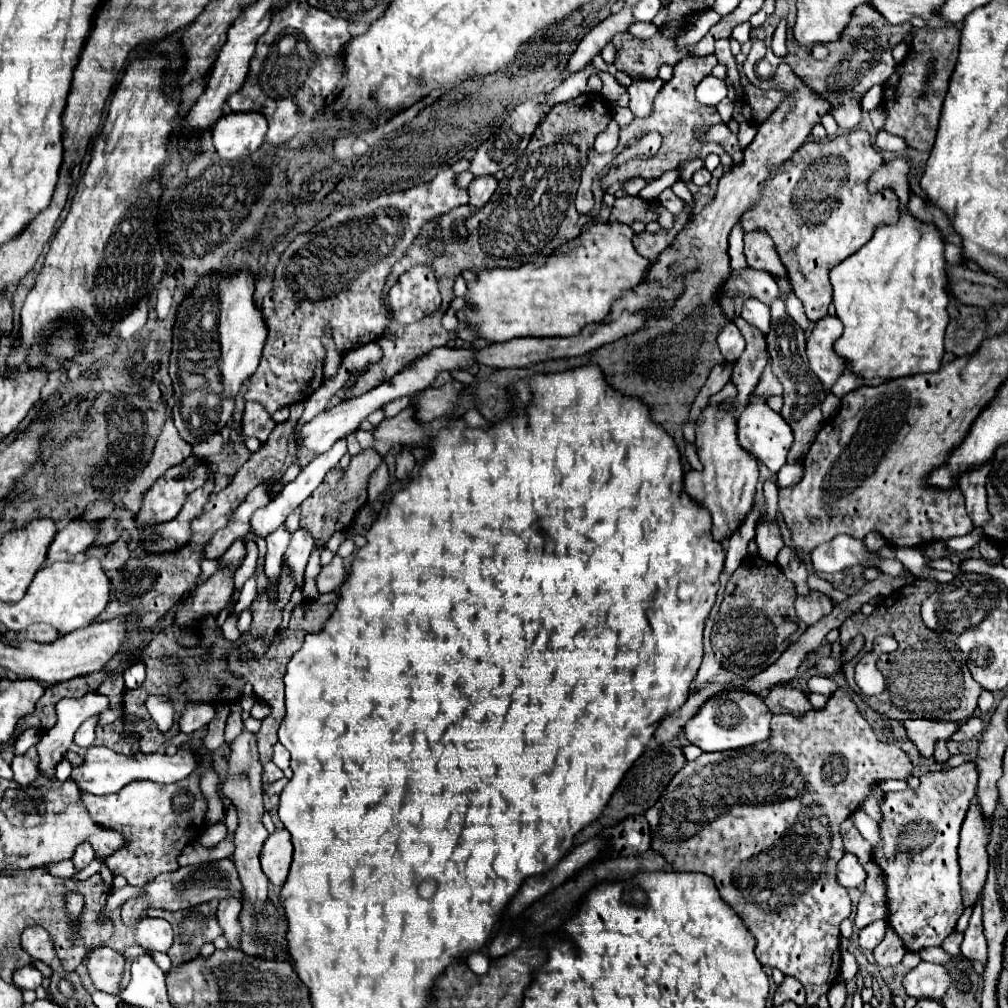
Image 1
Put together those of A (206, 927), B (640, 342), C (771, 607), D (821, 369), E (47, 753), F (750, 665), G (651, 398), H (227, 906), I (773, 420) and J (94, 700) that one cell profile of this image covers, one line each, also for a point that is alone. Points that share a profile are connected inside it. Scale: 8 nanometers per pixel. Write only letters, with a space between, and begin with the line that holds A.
A
B G
C F
D
E J
H
I

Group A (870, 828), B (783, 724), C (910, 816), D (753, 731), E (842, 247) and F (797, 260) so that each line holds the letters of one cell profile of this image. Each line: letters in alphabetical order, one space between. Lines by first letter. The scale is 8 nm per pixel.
A
B
C
D
E F

